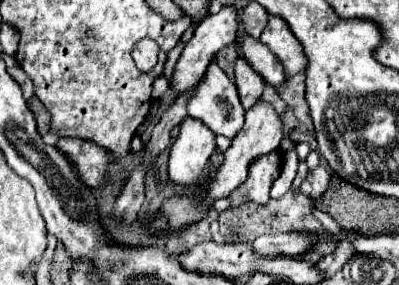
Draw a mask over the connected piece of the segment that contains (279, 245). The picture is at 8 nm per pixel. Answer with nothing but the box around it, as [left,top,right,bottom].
[253,233,315,257]

